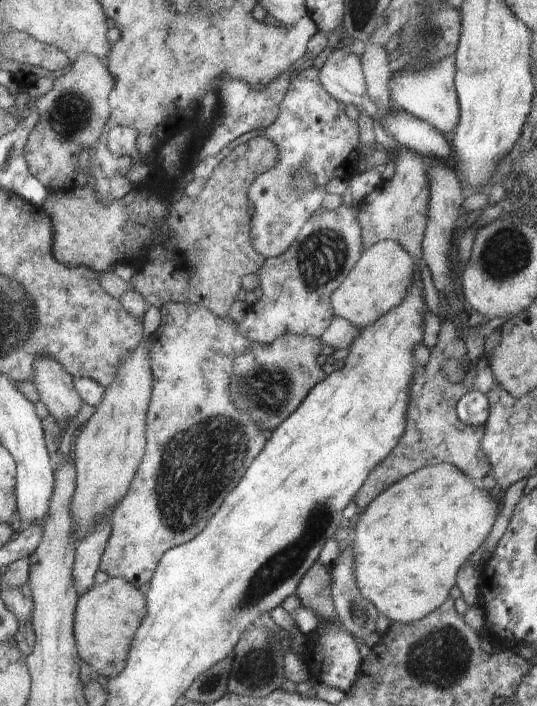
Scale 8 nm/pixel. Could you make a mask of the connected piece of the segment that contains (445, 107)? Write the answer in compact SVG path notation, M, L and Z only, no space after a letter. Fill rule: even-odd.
M455 55L444 57L437 65L424 71L399 71L396 73L393 70L390 86L392 107L394 109L405 110L409 115L426 121L449 137L455 132L455 128L459 126L459 97L458 89L455 87Z

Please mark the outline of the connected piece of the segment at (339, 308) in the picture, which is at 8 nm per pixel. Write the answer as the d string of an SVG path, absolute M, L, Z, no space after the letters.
M384 239L364 251L364 260L356 263L356 272L350 271L340 284L340 292L331 296L331 307L336 308L335 317L347 320L356 329L362 330L375 323L388 311L398 307L406 299L412 282L414 258L398 241Z

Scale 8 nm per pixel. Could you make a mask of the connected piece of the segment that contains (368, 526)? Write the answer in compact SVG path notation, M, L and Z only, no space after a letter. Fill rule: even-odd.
M440 463L430 465L428 468L421 468L418 472L405 476L402 480L394 483L387 491L384 491L378 498L372 500L370 506L366 507L351 524L349 543L351 551L356 552L356 580L360 580L360 588L364 588L364 596L378 609L380 617L389 621L398 621L402 624L416 623L432 611L438 610L446 600L454 586L456 574L459 574L464 562L476 552L476 549L488 538L492 524L496 520L496 502L488 496L488 490L472 486L472 480L462 472L456 465Z

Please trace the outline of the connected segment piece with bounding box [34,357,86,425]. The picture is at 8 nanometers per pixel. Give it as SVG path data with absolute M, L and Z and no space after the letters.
M54 357L44 358L37 365L37 380L44 401L58 422L65 425L76 418L85 400L76 388L76 378Z

